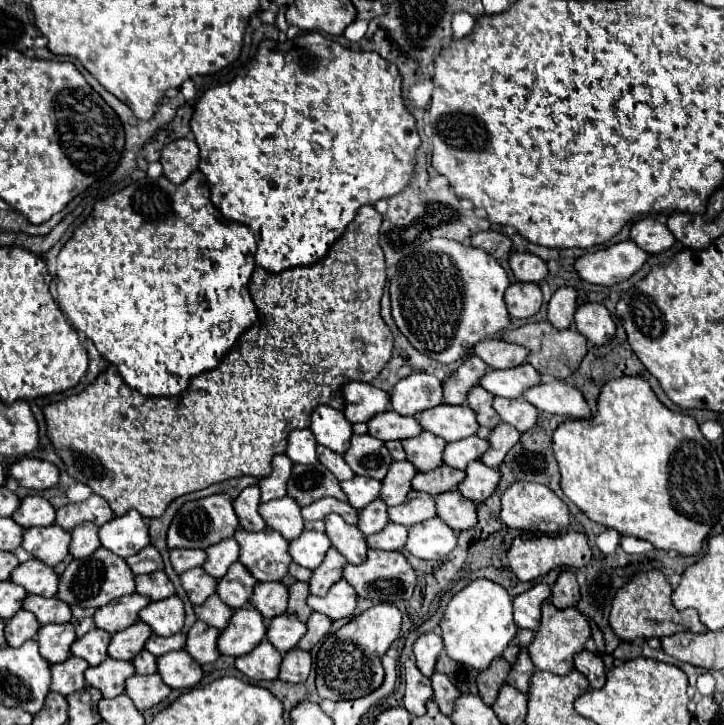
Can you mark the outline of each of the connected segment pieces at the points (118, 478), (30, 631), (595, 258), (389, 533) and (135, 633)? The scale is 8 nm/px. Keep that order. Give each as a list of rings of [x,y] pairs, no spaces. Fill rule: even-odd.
[[[363,206],[363,208],[359,208],[355,220],[345,230],[345,234],[331,246],[327,256],[321,258],[319,262],[315,262],[311,266],[289,268],[287,272],[279,272],[279,274],[271,274],[271,272],[265,272],[263,268],[255,268],[255,272],[251,276],[249,290],[251,290],[253,302],[257,306],[259,320],[239,338],[239,342],[231,348],[231,352],[219,362],[219,366],[215,370],[195,376],[191,380],[187,392],[183,392],[179,396],[171,396],[171,398],[145,398],[137,390],[131,390],[127,384],[123,384],[117,368],[109,366],[109,370],[103,372],[93,384],[89,384],[81,394],[69,396],[65,400],[59,400],[59,402],[53,402],[53,404],[45,406],[43,414],[45,414],[45,420],[47,420],[47,434],[53,440],[57,454],[63,458],[69,476],[73,476],[75,480],[91,486],[95,494],[103,496],[109,502],[109,506],[115,512],[115,516],[123,516],[133,508],[147,520],[161,516],[175,498],[179,498],[183,494],[189,494],[189,492],[195,492],[195,490],[203,490],[203,488],[207,488],[211,484],[225,482],[229,478],[239,478],[239,476],[255,476],[259,480],[267,478],[271,474],[273,456],[283,454],[287,450],[291,430],[309,428],[311,414],[319,404],[329,404],[333,408],[343,410],[345,398],[343,398],[339,388],[345,382],[351,382],[351,380],[363,380],[363,382],[375,380],[381,374],[381,370],[387,366],[387,362],[391,360],[393,334],[391,334],[389,326],[385,324],[385,320],[381,318],[381,304],[379,304],[381,296],[383,296],[383,290],[385,290],[385,284],[387,284],[385,254],[383,254],[383,250],[379,246],[381,222],[383,222],[383,216],[373,206]]]
[[[19,610],[7,624],[5,624],[5,634],[7,634],[7,644],[13,648],[19,648],[23,642],[31,640],[39,632],[39,622],[35,614],[27,610]]]
[[[633,240],[613,244],[605,250],[585,254],[575,262],[579,276],[591,284],[615,286],[631,278],[647,262],[649,252],[641,250]]]
[[[389,522],[389,526],[385,526],[375,536],[367,536],[367,544],[369,548],[381,548],[381,550],[403,550],[407,534],[409,530],[405,526]]]
[[[137,622],[135,626],[129,626],[127,630],[111,636],[109,656],[115,660],[133,660],[145,648],[145,642],[151,636],[151,626],[147,626],[145,622]]]

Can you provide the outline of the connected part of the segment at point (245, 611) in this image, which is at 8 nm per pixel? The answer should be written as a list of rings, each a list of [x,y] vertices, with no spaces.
[[[245,606],[231,616],[229,626],[219,636],[219,652],[227,656],[243,656],[255,650],[267,636],[267,624],[257,608]]]

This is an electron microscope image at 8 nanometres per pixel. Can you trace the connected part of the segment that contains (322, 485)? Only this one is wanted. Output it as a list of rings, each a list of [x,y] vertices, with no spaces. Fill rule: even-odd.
[[[321,462],[295,464],[295,470],[287,482],[287,492],[299,502],[299,506],[309,506],[311,502],[325,496],[347,500],[335,474],[331,474],[331,470]]]

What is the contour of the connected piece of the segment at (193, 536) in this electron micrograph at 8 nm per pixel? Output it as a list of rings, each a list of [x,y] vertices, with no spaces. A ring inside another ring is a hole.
[[[213,494],[201,500],[193,500],[187,502],[179,508],[179,512],[175,514],[169,532],[167,532],[167,546],[171,550],[175,548],[201,548],[207,550],[209,546],[225,540],[225,538],[233,538],[235,532],[239,530],[239,516],[233,510],[233,500],[227,494]]]

